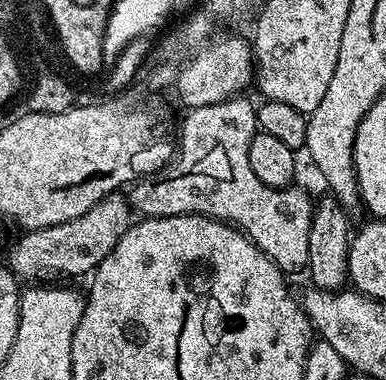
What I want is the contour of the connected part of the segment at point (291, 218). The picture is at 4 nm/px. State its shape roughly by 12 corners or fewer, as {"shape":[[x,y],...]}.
{"shape":[[256,108],[191,109],[180,157],[131,185],[145,216],[239,228],[303,273],[313,197],[250,168]]}

